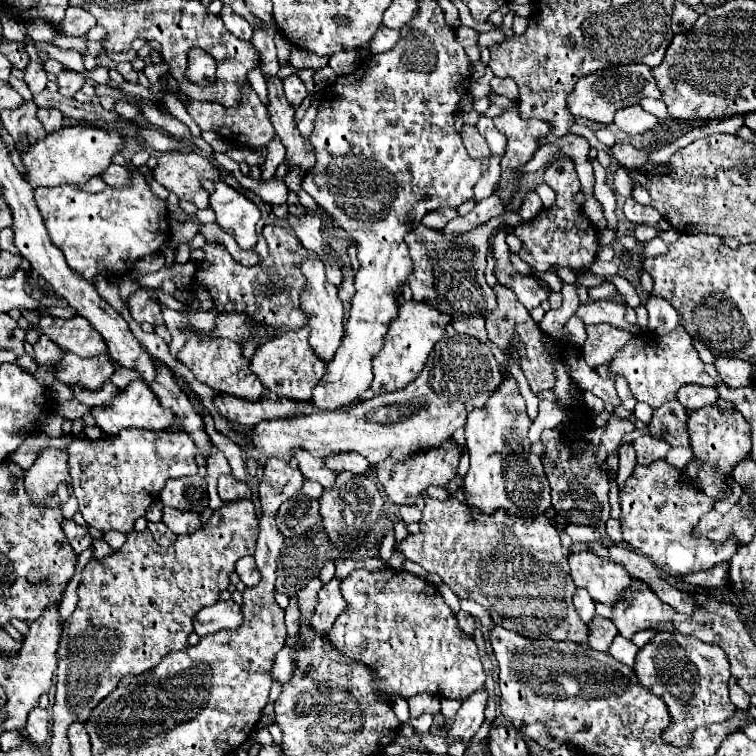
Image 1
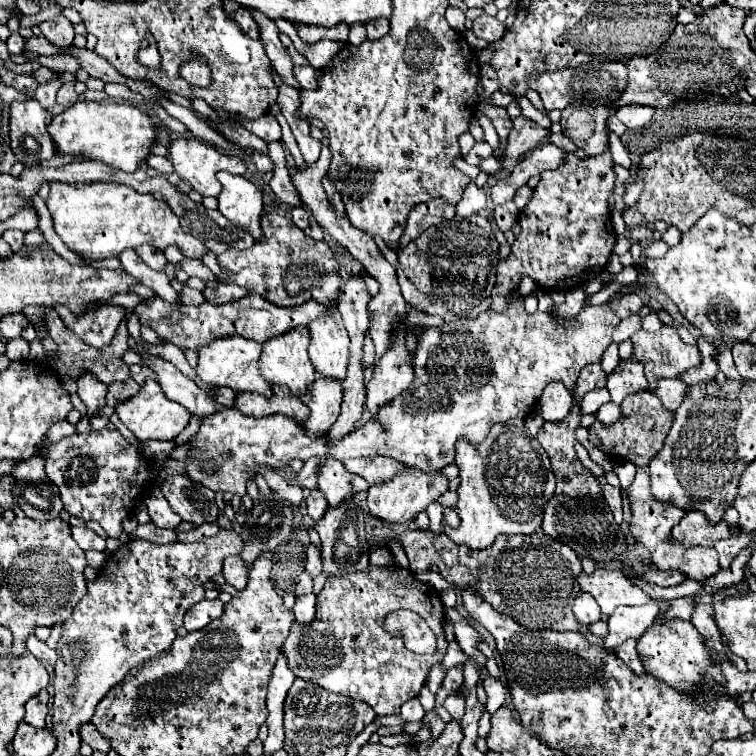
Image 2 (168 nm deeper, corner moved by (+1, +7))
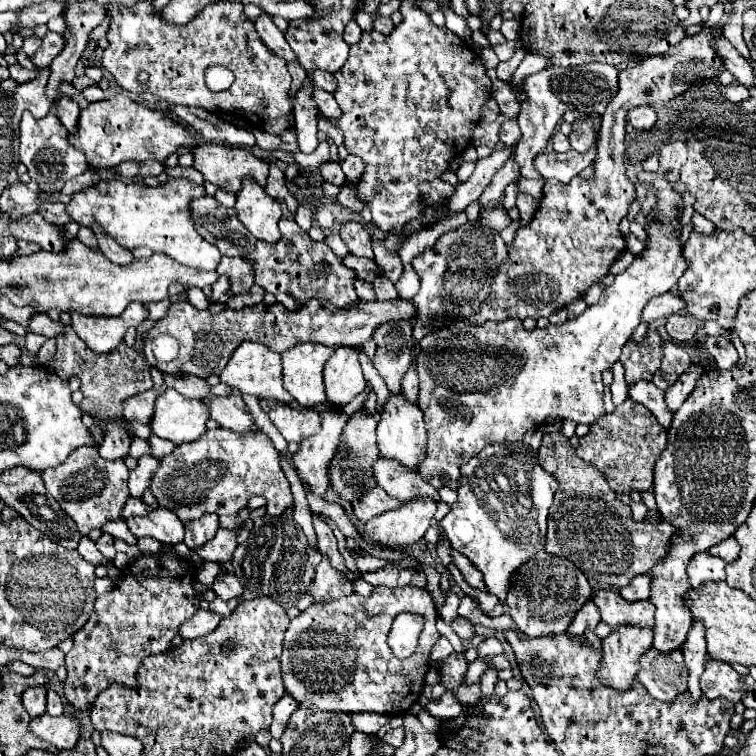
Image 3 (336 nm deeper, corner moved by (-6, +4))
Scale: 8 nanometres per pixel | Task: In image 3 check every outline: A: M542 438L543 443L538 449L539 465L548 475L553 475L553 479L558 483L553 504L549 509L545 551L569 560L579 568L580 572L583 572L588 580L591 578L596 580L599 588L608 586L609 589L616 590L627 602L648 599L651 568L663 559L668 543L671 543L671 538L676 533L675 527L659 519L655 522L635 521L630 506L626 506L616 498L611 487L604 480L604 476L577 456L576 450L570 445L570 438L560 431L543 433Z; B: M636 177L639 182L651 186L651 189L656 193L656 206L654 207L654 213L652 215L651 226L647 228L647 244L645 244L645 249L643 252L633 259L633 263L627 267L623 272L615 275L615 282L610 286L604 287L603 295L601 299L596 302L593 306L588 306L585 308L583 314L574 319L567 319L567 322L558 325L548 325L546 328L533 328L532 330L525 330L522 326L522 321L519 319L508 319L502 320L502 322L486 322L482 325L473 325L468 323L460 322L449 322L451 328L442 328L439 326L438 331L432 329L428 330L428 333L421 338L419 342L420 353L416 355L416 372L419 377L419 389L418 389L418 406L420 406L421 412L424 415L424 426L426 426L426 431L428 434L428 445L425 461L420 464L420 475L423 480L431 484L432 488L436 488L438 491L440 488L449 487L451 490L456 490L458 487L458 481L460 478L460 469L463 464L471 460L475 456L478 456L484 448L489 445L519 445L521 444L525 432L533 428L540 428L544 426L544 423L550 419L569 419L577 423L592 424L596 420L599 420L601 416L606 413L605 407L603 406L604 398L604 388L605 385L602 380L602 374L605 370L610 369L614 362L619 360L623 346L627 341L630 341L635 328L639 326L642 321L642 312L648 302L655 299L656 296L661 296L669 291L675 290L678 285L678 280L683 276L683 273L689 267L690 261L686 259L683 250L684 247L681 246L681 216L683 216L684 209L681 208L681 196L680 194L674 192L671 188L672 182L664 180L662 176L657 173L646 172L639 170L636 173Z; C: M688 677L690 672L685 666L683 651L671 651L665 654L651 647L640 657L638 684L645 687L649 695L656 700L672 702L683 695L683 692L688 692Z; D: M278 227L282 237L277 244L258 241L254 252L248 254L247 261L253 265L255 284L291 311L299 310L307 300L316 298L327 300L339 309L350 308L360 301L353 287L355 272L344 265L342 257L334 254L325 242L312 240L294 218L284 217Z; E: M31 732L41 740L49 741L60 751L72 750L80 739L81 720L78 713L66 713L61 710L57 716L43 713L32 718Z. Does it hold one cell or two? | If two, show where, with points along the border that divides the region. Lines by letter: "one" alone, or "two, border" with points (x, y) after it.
A: two, border (649, 573), (637, 574), (625, 584), (615, 589)
B: one
C: one
D: one
E: one

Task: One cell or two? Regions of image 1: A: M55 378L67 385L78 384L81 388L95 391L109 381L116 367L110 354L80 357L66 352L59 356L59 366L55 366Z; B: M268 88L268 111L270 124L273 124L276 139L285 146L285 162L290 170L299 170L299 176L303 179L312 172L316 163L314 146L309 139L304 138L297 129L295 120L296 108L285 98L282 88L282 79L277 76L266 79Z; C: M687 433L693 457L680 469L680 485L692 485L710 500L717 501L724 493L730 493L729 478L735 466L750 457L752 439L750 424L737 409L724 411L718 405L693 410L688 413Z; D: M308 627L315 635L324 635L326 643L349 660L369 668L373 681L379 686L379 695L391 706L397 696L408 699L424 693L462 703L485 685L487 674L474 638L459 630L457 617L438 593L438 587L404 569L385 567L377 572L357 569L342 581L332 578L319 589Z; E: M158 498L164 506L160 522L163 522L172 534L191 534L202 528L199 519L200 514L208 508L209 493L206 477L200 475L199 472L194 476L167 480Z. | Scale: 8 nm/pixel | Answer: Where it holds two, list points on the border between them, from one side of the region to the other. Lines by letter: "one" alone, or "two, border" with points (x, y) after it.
A: one
B: one
C: one
D: two, border (340, 581), (340, 595), (345, 605), (332, 625), (323, 634)
E: two, border (164, 507), (170, 506), (199, 514)

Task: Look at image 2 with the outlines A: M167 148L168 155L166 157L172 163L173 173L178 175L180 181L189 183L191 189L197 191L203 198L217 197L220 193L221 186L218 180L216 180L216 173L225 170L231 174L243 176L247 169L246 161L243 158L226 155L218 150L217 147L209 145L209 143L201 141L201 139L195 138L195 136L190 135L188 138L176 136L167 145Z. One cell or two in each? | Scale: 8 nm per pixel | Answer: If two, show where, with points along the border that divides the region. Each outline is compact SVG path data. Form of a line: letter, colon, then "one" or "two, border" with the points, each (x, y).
A: one

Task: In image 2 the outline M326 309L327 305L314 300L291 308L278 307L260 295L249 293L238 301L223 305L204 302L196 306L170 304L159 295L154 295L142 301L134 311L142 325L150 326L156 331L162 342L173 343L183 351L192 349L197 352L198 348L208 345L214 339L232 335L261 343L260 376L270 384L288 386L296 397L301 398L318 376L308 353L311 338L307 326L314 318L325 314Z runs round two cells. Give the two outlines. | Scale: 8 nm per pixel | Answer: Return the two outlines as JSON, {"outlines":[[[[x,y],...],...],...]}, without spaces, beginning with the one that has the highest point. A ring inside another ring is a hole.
{"outlines":[[[[249,293],[238,301],[230,301],[223,305],[204,302],[196,306],[170,304],[162,300],[159,295],[154,295],[142,301],[134,311],[142,325],[150,326],[156,331],[162,342],[173,343],[183,351],[192,349],[197,352],[198,348],[208,345],[214,339],[232,335],[263,344],[268,339],[290,332],[290,329],[299,325],[307,327],[314,318],[325,314],[326,309],[327,305],[314,300],[305,301],[291,308],[278,307],[264,300],[260,295]]],[[[302,325],[268,339],[262,344],[262,354],[259,359],[260,376],[270,384],[288,386],[296,397],[301,398],[318,376],[308,353],[310,340],[309,330]]]]}

